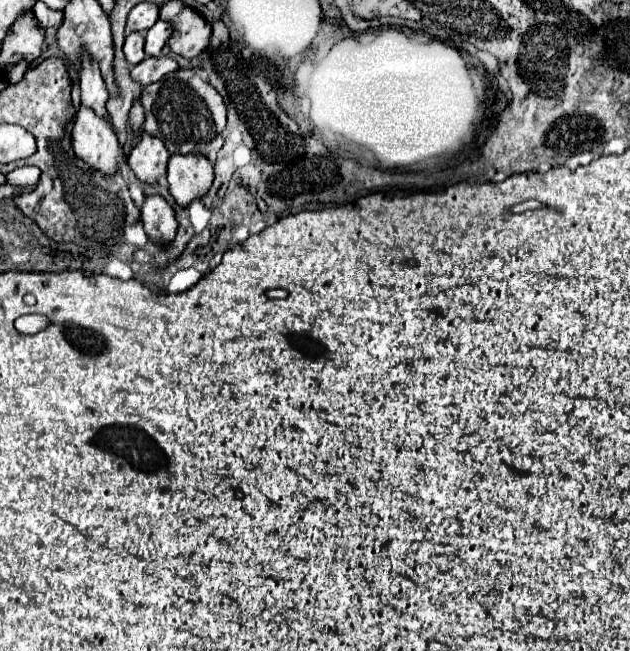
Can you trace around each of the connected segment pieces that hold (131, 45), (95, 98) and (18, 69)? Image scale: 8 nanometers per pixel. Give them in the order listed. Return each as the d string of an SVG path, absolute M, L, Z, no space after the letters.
M129 33L125 37L125 45L123 45L123 53L129 65L137 65L145 59L143 53L143 43L145 43L145 35L143 33Z
M89 55L81 57L81 67L79 67L79 83L81 83L81 103L91 107L97 115L107 115L105 103L107 103L107 85L101 77L99 63L91 59Z
M21 61L15 65L7 74L9 84L15 84L19 82L29 68L30 64L26 61Z

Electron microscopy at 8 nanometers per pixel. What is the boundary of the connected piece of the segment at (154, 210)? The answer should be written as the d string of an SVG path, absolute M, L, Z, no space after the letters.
M147 195L145 201L143 201L143 207L141 207L141 223L145 225L145 233L149 235L151 241L155 243L167 243L175 237L177 233L177 219L175 219L175 211L173 207L167 203L165 197L161 195Z

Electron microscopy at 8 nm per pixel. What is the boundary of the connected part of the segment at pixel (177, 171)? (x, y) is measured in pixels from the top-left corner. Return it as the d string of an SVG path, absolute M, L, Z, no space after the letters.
M171 155L167 181L175 201L187 207L193 199L209 191L213 183L213 165L205 155Z

